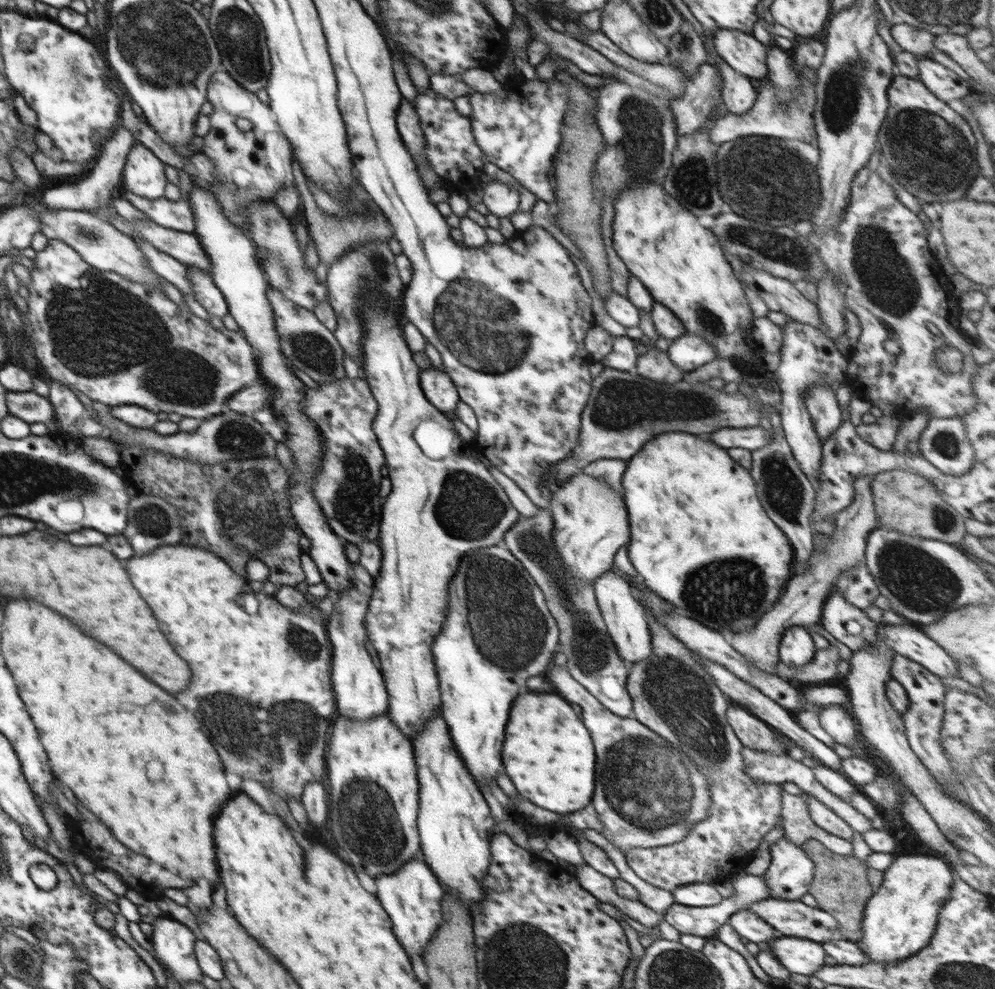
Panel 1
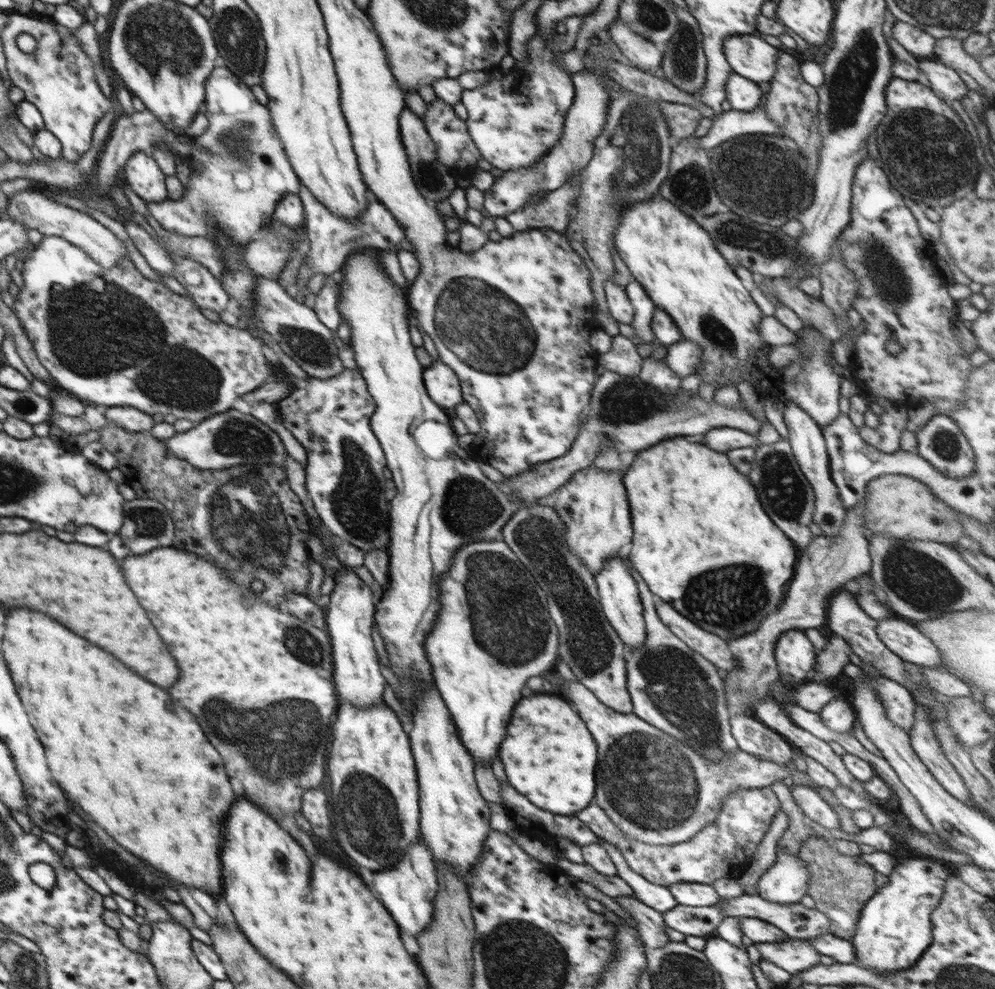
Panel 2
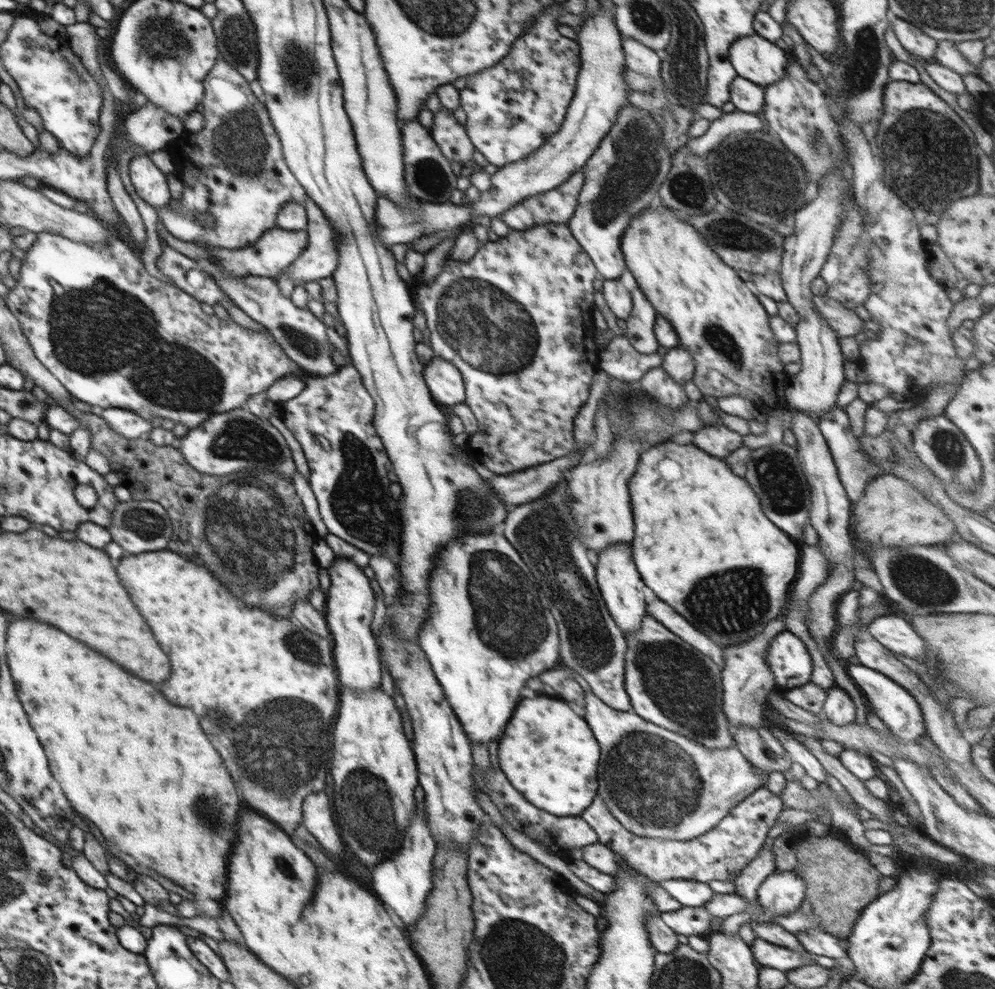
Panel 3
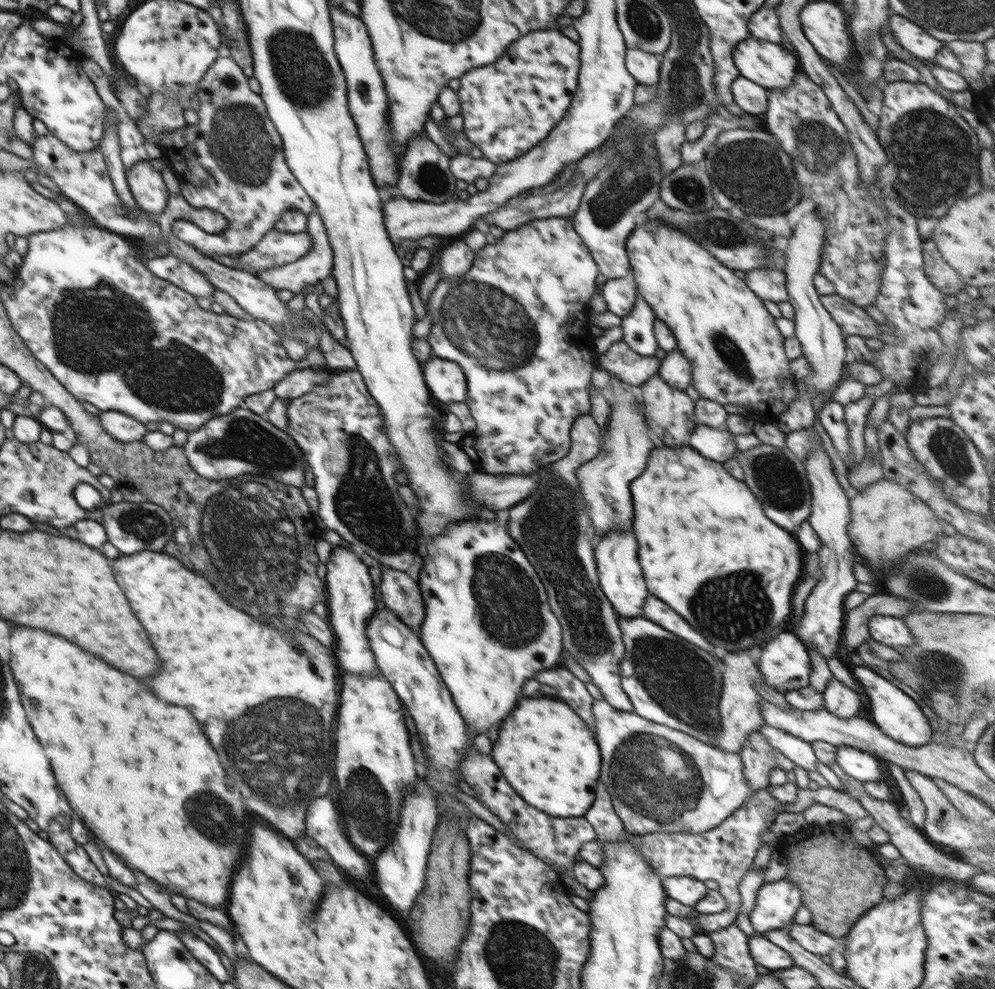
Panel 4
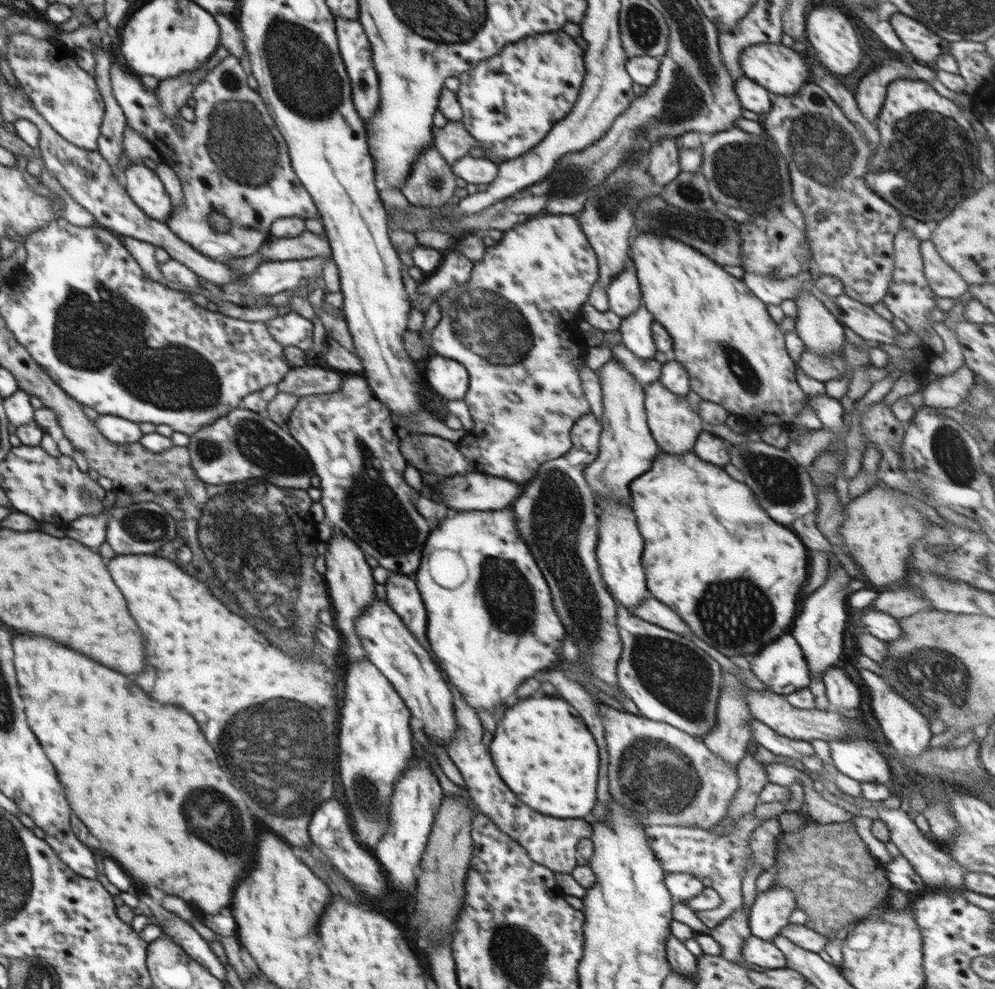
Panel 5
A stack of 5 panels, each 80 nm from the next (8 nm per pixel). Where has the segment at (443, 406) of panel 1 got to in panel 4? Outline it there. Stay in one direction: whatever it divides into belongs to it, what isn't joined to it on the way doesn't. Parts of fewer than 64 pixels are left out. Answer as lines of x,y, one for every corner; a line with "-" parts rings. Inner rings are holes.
433,356
425,364
423,375
429,391
440,402
466,400
467,380
462,367
456,362

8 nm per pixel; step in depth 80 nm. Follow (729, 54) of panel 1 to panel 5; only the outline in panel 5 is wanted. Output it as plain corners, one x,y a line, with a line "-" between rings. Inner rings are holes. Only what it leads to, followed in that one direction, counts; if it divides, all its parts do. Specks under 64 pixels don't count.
781,42
753,44
745,48
740,55
740,64
744,77
770,91
772,95
796,95
796,92
800,91
806,83
811,82
809,64
802,54

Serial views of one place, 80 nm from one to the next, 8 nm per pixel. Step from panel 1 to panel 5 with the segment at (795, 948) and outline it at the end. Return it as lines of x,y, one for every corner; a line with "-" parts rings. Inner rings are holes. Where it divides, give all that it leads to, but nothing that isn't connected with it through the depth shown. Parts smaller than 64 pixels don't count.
752,935
744,941
741,957
747,964
757,964
766,969
781,969
788,964
783,952
773,942

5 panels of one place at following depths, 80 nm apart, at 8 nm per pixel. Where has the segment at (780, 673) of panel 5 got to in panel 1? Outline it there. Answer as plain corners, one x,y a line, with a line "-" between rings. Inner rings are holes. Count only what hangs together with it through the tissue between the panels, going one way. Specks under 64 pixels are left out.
800,626
788,628
779,644
779,660
789,666
805,666
815,655
810,632

